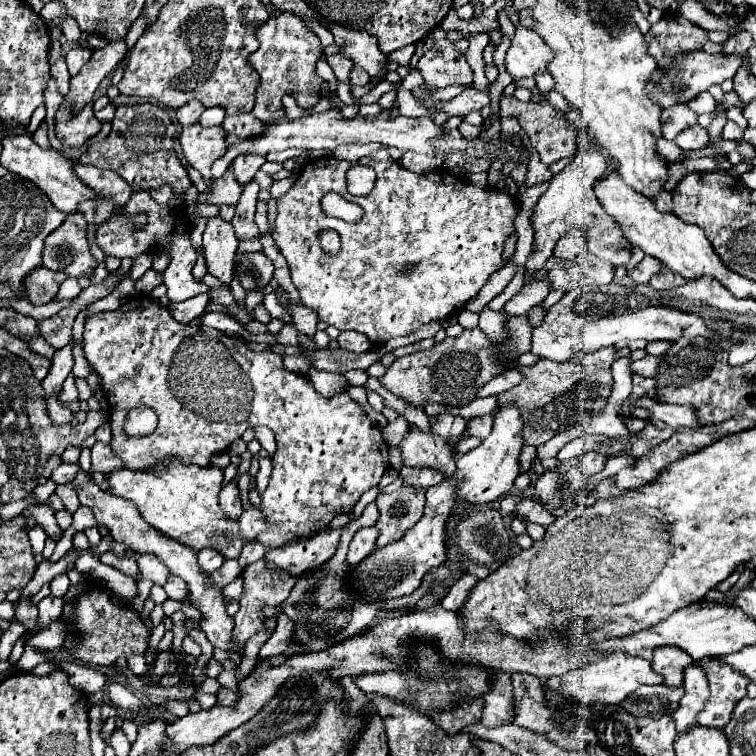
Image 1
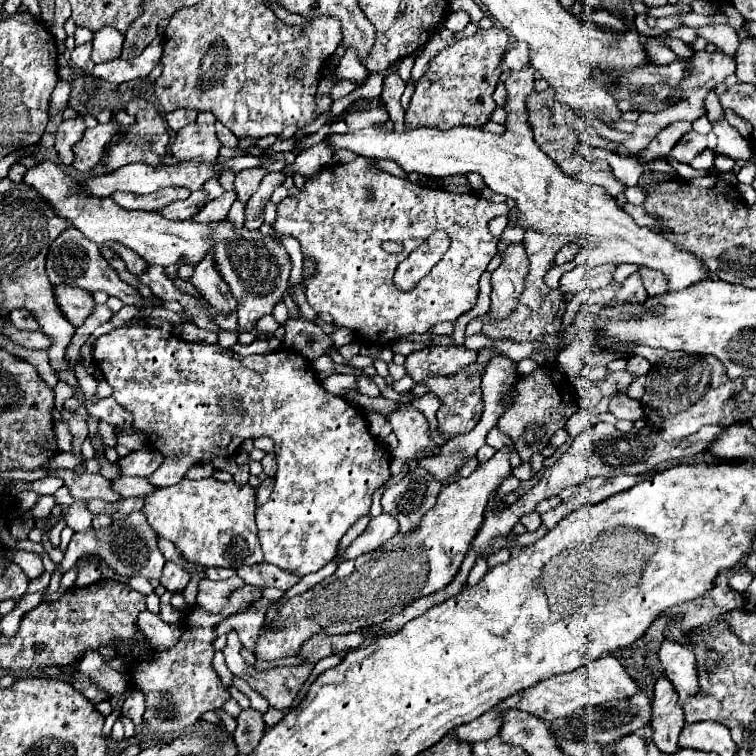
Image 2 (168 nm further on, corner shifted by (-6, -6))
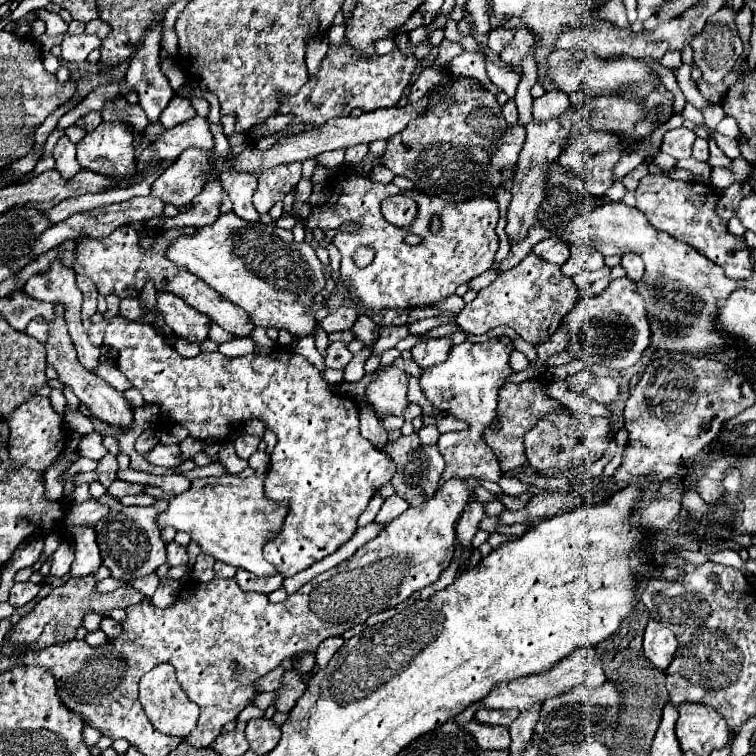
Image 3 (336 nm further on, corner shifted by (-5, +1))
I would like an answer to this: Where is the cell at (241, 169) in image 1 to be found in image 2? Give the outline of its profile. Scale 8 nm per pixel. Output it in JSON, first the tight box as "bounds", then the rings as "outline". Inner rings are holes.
{"bounds":[234,167,268,203],"outline":[[[260,167],[246,169],[237,174],[234,182],[237,199],[240,199],[242,203],[246,203],[257,191],[266,173],[268,171],[264,167]]]}

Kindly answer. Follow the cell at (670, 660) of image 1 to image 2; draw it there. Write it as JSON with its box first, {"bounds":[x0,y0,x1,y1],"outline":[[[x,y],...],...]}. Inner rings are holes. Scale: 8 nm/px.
{"bounds":[652,673,686,753],"outline":[[[664,673],[654,683],[654,707],[656,707],[652,715],[654,743],[664,753],[676,753],[680,749],[678,735],[686,723],[684,711],[678,705],[676,689],[672,687],[672,681],[668,681]]]}

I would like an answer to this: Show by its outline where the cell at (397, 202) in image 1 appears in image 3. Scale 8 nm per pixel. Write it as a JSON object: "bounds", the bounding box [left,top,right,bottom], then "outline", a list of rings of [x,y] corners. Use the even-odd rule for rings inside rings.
{"bounds":[307,172,499,312],"outline":[[[343,172],[343,178],[337,178],[333,184],[331,200],[321,206],[313,208],[311,216],[307,218],[307,228],[341,228],[347,222],[357,222],[361,226],[359,232],[341,232],[337,230],[335,240],[341,252],[341,286],[335,288],[335,294],[329,298],[327,308],[333,312],[341,306],[341,298],[349,296],[347,286],[351,284],[359,296],[359,312],[365,310],[379,312],[383,308],[413,308],[413,306],[431,306],[441,302],[443,298],[455,294],[459,284],[473,280],[475,276],[483,274],[491,268],[495,252],[499,248],[499,238],[495,234],[495,226],[499,220],[497,202],[491,198],[477,198],[463,204],[449,204],[439,198],[429,198],[415,190],[401,190],[395,184],[373,184],[367,176],[349,178]],[[405,194],[417,202],[418,215],[405,228],[389,224],[381,214],[381,202],[389,196]],[[439,216],[441,228],[433,234],[431,232],[431,218]],[[415,232],[423,238],[419,246],[407,246],[403,236]],[[359,246],[373,248],[375,260],[367,268],[357,268],[353,264],[353,252]]]}

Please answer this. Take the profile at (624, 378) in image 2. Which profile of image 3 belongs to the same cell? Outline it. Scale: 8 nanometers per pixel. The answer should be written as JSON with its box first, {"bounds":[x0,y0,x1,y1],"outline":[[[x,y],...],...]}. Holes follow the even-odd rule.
{"bounds":[565,370,595,392],"outline":[[[581,370],[581,372],[573,374],[573,376],[567,376],[567,378],[565,378],[565,384],[567,384],[567,388],[573,390],[573,392],[583,392],[593,380],[595,380],[595,376],[593,376],[589,370]]]}

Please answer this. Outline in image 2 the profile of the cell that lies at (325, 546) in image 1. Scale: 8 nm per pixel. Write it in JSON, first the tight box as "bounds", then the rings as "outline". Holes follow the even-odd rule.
{"bounds":[238,563,300,589],"outline":[[[256,563],[252,567],[240,567],[238,577],[246,581],[246,585],[256,587],[276,587],[276,589],[290,589],[300,581],[300,577],[292,571],[280,571],[280,567],[272,563]]]}

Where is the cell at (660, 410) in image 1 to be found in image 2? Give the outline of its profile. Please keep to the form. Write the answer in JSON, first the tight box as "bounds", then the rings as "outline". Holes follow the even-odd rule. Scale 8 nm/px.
{"bounds":[610,395,644,421],"outline":[[[618,395],[610,399],[610,413],[614,413],[618,419],[630,419],[630,421],[644,421],[644,405],[638,399],[632,399],[628,395]]]}

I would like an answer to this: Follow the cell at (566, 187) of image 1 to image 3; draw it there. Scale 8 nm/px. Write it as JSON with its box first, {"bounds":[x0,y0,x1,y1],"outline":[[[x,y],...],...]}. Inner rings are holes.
{"bounds":[455,254,579,346],"outline":[[[529,254],[519,266],[501,274],[493,284],[479,290],[477,298],[471,304],[465,304],[463,312],[457,314],[455,322],[471,332],[485,334],[497,326],[513,328],[525,342],[539,346],[549,340],[549,336],[559,328],[561,318],[575,308],[579,296],[579,288],[573,278],[563,276],[561,268],[555,264],[547,264],[545,260]]]}

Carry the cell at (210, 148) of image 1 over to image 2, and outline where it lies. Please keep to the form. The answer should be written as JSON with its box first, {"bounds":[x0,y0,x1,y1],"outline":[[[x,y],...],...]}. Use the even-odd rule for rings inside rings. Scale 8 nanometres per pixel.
{"bounds":[170,123,222,163],"outline":[[[192,123],[188,127],[182,127],[176,135],[176,141],[172,143],[170,151],[180,161],[206,161],[212,163],[218,157],[222,143],[216,135],[214,125],[200,127],[198,123]]]}

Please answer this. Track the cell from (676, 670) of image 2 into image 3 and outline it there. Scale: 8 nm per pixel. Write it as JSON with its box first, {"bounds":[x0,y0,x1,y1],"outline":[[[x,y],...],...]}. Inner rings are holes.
{"bounds":[643,618,677,670],"outline":[[[649,618],[645,634],[643,634],[643,652],[645,656],[661,670],[667,668],[667,664],[671,662],[671,656],[677,650],[677,640],[675,634],[661,626],[659,622],[655,622],[653,618]]]}

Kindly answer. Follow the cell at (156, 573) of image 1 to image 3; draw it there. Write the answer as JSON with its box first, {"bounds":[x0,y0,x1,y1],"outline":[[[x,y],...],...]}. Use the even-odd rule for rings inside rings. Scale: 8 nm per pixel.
{"bounds":[97,506,167,582],"outline":[[[127,506],[121,512],[109,512],[103,520],[97,522],[97,544],[101,548],[103,564],[111,570],[111,578],[131,582],[145,574],[155,572],[161,564],[167,562],[165,542],[161,540],[161,532],[157,526],[157,508],[141,508]]]}

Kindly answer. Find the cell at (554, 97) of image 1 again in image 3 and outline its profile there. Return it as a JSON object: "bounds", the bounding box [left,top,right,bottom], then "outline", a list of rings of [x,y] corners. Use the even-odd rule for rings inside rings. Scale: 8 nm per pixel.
{"bounds":[693,138,709,162],"outline":[[[701,138],[695,140],[695,144],[693,144],[693,156],[695,156],[699,162],[707,162],[707,158],[709,158],[707,140],[701,140]]]}

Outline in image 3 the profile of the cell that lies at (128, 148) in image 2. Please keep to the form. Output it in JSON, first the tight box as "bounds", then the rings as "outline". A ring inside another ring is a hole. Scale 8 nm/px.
{"bounds":[127,18,175,122],"outline":[[[163,18],[151,26],[145,34],[137,54],[131,58],[127,68],[127,88],[139,94],[139,106],[145,110],[147,118],[155,122],[165,110],[169,100],[175,96],[169,80],[159,68],[159,50],[163,36]]]}

